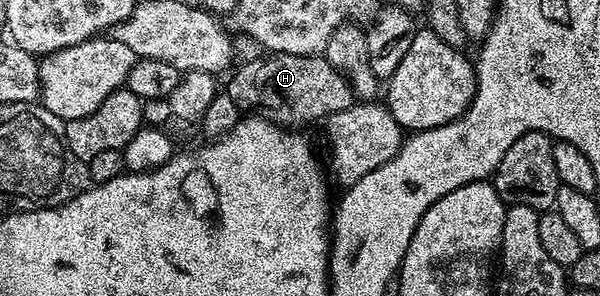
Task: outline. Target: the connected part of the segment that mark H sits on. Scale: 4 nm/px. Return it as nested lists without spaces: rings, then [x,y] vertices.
[[[269,53],[267,56],[268,58],[256,58],[253,60],[253,62],[244,62],[241,64],[240,67],[237,65],[235,67],[236,75],[233,76],[232,79],[228,82],[228,94],[230,97],[233,98],[234,101],[237,102],[240,106],[245,106],[245,111],[248,112],[266,112],[267,117],[271,119],[271,121],[277,123],[277,124],[285,124],[288,126],[291,126],[290,124],[294,125],[291,127],[299,127],[296,126],[299,124],[299,122],[314,122],[318,118],[320,120],[327,119],[328,115],[330,114],[337,114],[338,112],[342,112],[346,108],[350,108],[354,104],[354,95],[352,92],[352,86],[348,82],[347,78],[344,77],[343,74],[340,73],[340,71],[335,70],[335,68],[324,59],[323,56],[320,54],[273,54]]]

